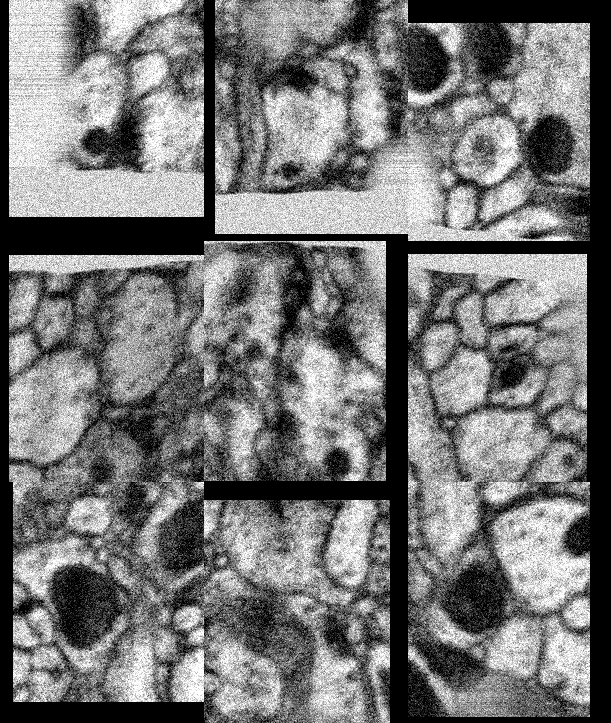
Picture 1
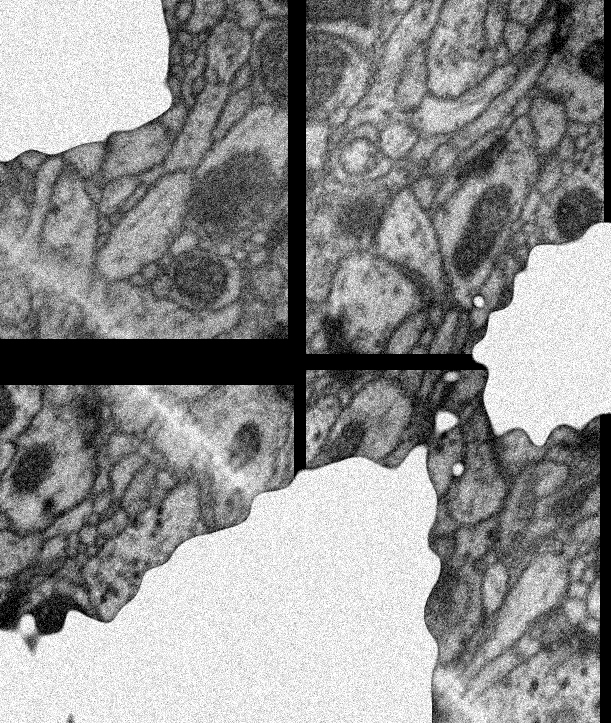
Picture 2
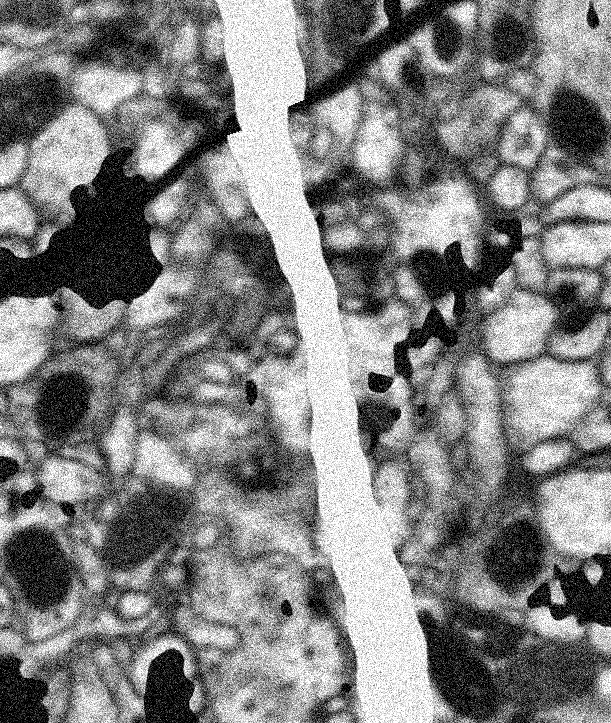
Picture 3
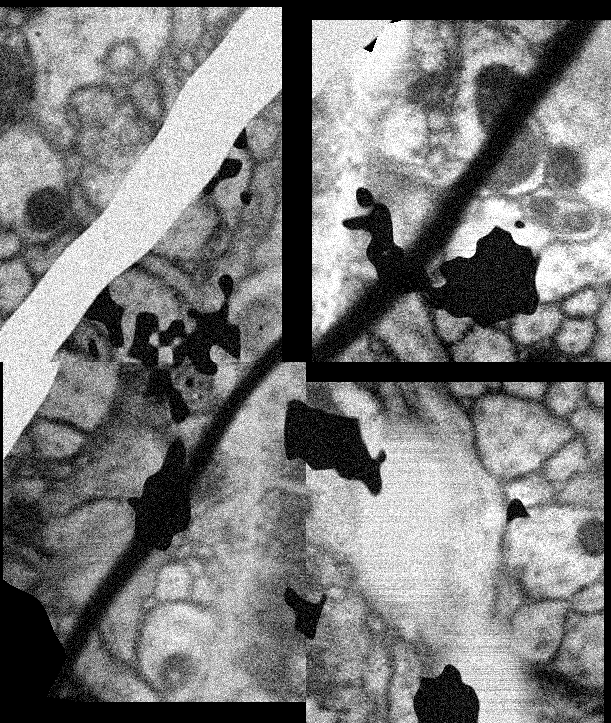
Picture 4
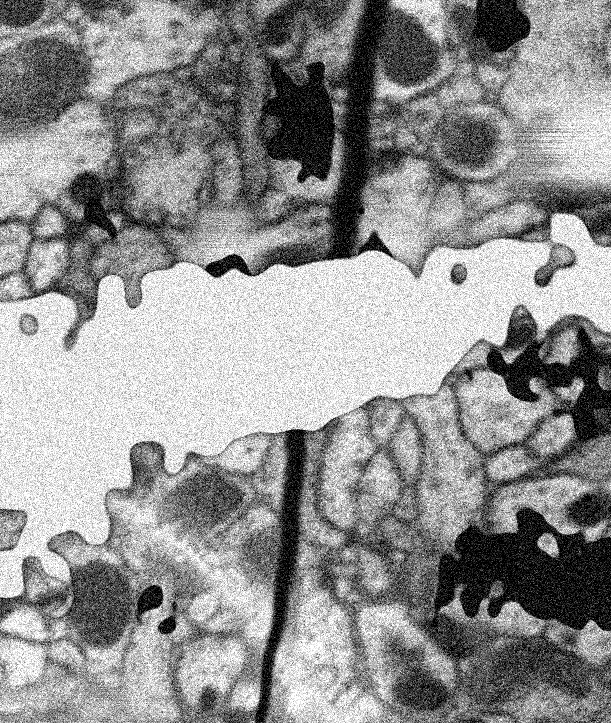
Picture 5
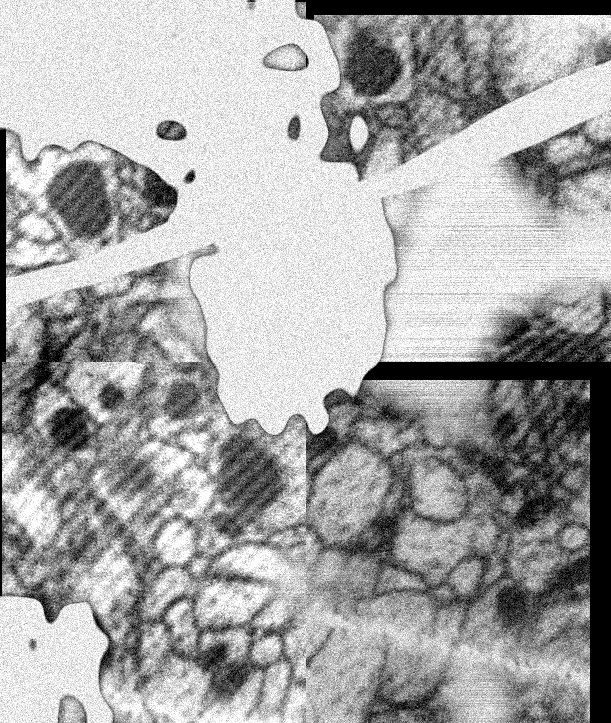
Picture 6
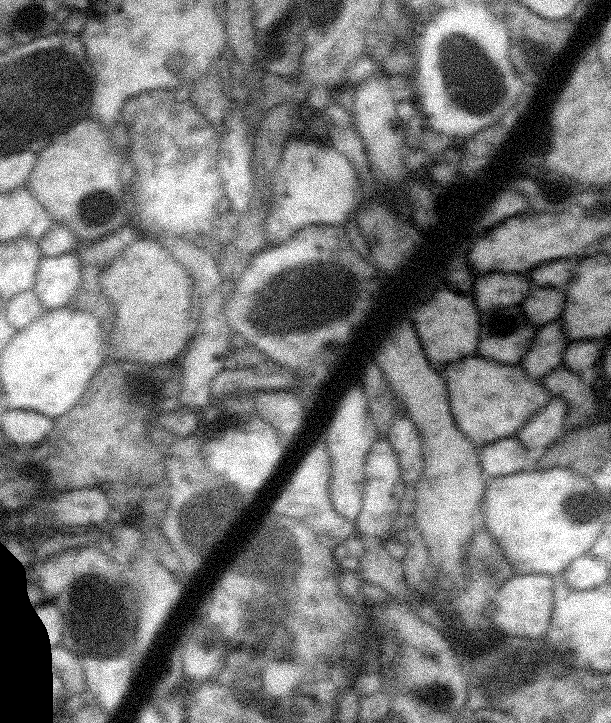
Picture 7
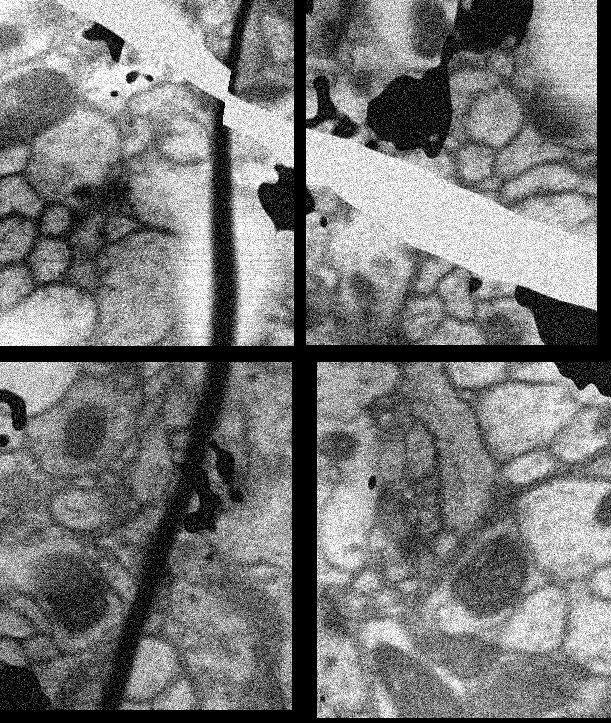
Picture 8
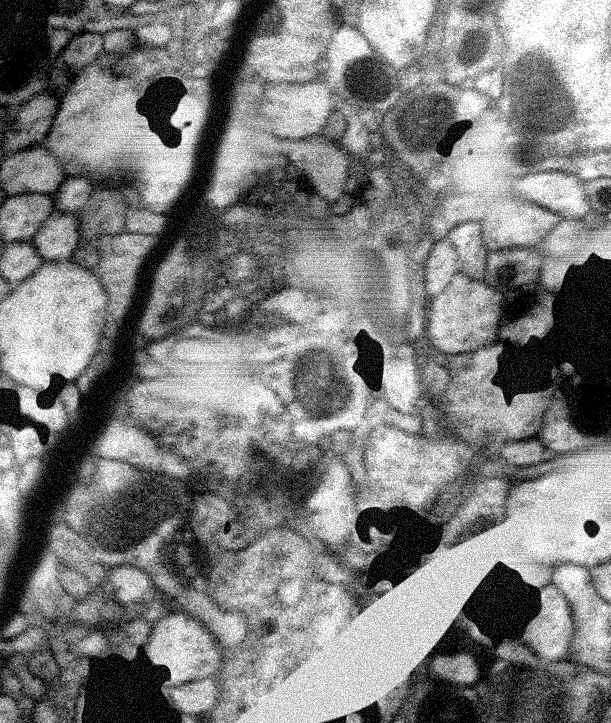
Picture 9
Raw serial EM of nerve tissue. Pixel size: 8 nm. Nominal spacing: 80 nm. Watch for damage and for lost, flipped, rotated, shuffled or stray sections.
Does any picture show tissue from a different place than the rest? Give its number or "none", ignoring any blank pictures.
2

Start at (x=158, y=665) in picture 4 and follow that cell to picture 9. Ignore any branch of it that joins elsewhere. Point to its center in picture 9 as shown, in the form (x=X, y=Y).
(x=181, y=650)

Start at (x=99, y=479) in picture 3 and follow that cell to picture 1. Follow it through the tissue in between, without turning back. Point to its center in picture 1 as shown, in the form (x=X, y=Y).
(x=89, y=515)

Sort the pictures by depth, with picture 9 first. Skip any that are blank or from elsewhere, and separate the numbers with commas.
9, 6, 3, 8, 1, 5, 7, 4

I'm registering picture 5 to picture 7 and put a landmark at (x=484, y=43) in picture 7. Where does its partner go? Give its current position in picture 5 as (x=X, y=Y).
(x=423, y=16)

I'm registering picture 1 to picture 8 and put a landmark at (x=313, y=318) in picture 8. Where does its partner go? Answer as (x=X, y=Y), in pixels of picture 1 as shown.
(x=340, y=338)

